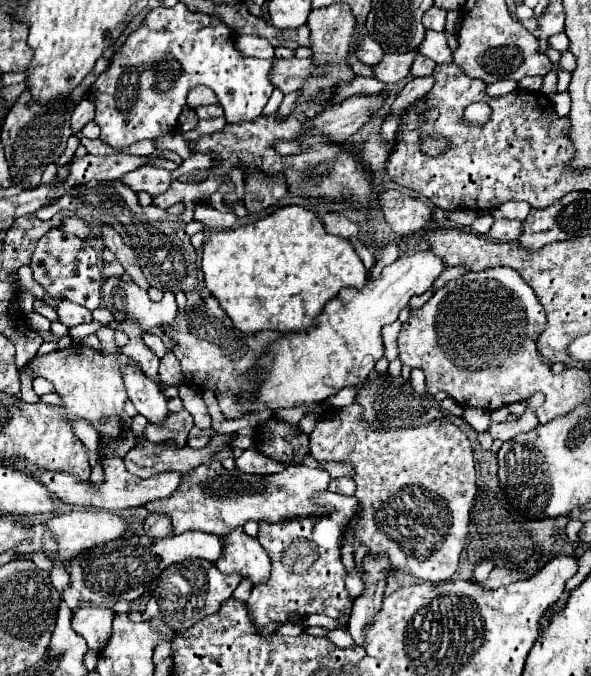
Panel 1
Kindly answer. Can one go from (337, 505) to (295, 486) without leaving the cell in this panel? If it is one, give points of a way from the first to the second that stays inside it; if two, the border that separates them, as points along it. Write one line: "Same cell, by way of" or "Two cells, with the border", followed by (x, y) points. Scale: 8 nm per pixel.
Two cells, with the border (279, 522), (299, 521), (301, 518), (317, 517), (318, 515), (326, 514), (325, 507), (320, 505), (315, 500), (315, 497), (317, 494), (328, 491)

